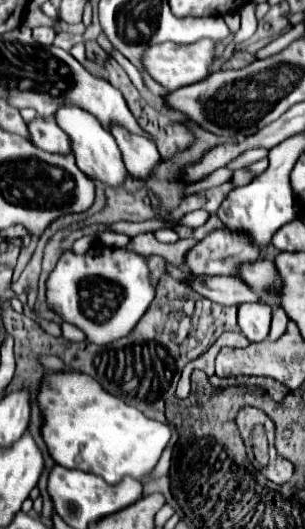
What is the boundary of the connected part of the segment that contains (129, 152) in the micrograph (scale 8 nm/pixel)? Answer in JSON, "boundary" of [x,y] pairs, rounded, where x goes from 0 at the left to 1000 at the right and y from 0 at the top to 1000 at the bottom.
{"boundary":[[[370,233],[357,248],[377,259],[377,267],[397,282],[410,316],[430,331],[475,338],[508,319],[508,312],[528,304],[528,293],[489,259],[443,255],[384,233]]]}

